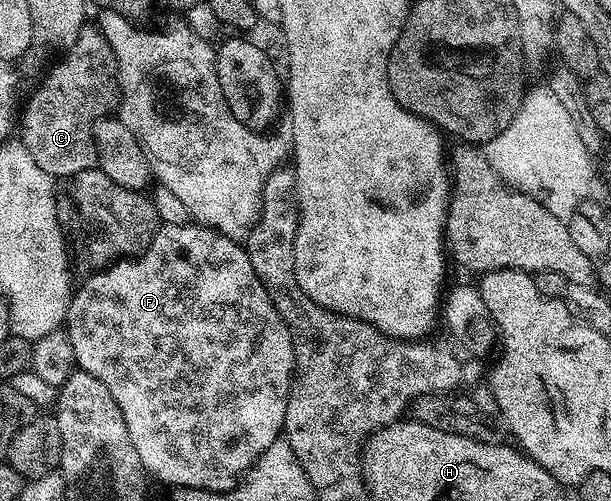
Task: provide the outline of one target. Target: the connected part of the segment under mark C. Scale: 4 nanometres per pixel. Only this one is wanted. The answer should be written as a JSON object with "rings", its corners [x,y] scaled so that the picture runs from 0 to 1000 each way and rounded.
{"rings":[[[141,52],[115,96],[105,98],[100,122],[80,144],[80,154],[54,184],[47,202],[39,202],[31,232],[31,277],[51,299],[51,315],[67,337],[90,355],[118,355],[124,343],[154,333],[159,309],[155,285],[155,234],[152,236],[152,192],[172,200],[188,184],[188,122],[185,102],[164,54]]]}

